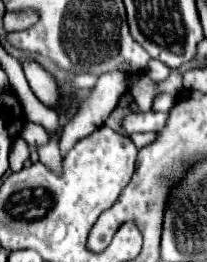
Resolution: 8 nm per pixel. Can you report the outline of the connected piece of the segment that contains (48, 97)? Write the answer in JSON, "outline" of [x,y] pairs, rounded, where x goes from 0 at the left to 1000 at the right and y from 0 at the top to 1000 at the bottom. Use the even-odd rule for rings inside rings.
{"outline":[[[116,225],[106,233],[106,256],[116,256],[116,279],[126,279],[126,302],[145,317],[145,340],[164,347],[164,363],[232,408],[271,408],[290,393],[290,340],[280,340],[280,317],[271,302],[203,256],[184,248],[174,233],[155,225]]]}

